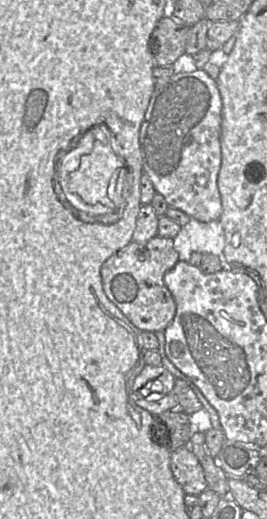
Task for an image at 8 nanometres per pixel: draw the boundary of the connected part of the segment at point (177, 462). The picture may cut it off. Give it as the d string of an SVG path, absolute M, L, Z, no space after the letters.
M188 446L171 452L170 468L186 495L198 496L208 488L203 468Z

